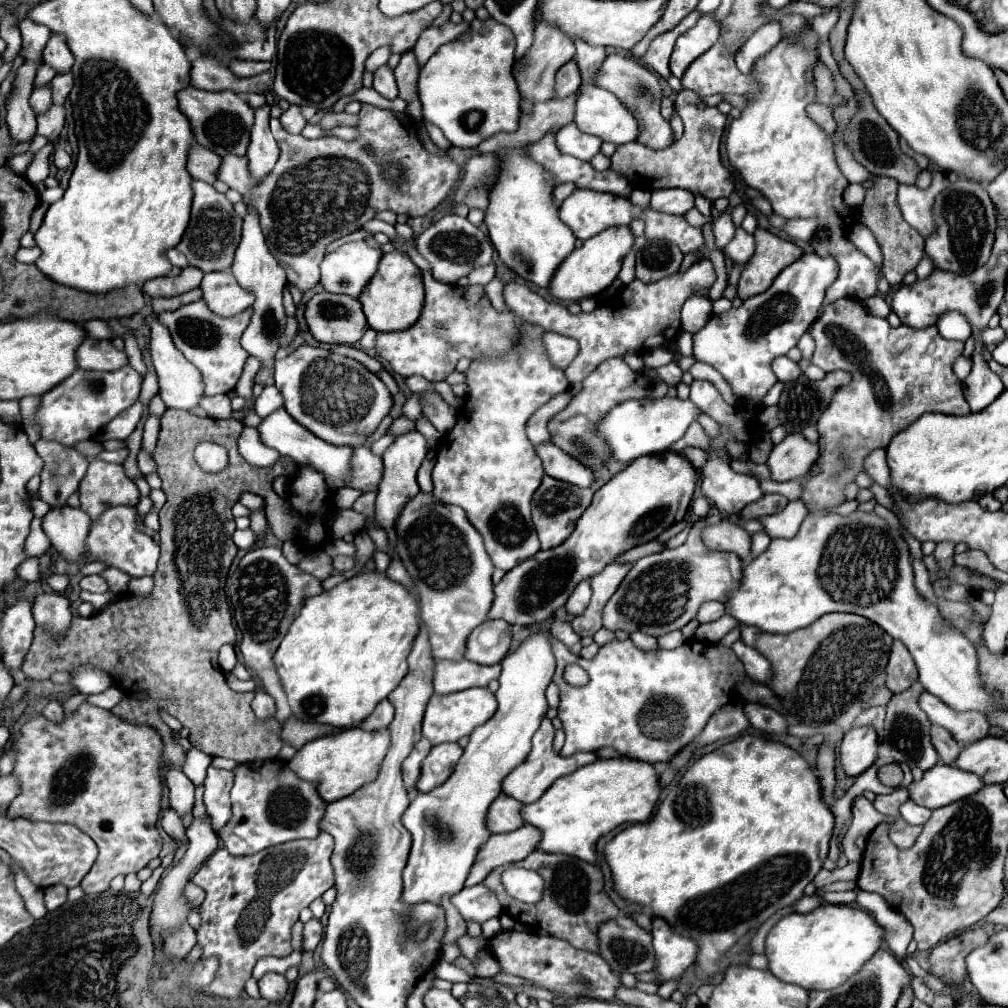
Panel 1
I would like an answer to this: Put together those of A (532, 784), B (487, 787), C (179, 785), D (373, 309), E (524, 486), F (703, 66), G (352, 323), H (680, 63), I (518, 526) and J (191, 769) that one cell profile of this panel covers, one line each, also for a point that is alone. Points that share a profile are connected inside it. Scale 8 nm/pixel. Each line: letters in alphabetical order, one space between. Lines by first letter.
A
B
C
D
E I
F
G
H
J

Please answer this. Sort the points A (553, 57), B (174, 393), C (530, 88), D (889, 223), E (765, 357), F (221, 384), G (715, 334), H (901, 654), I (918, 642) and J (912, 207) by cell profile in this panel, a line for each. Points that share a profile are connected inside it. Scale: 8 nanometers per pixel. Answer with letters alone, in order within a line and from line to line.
A C
B
D
E G
F
H
I
J

